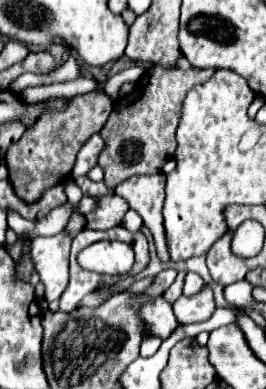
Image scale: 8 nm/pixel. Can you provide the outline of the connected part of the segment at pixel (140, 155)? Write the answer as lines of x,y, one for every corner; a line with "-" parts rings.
152,66
136,82
132,96
118,98
114,102
114,110
100,132
104,150
98,154
98,166
104,170
104,184
108,188
116,188
134,174
158,174
162,170
164,162
172,158
176,150
174,132
186,92
210,78
215,71
215,68
182,70

